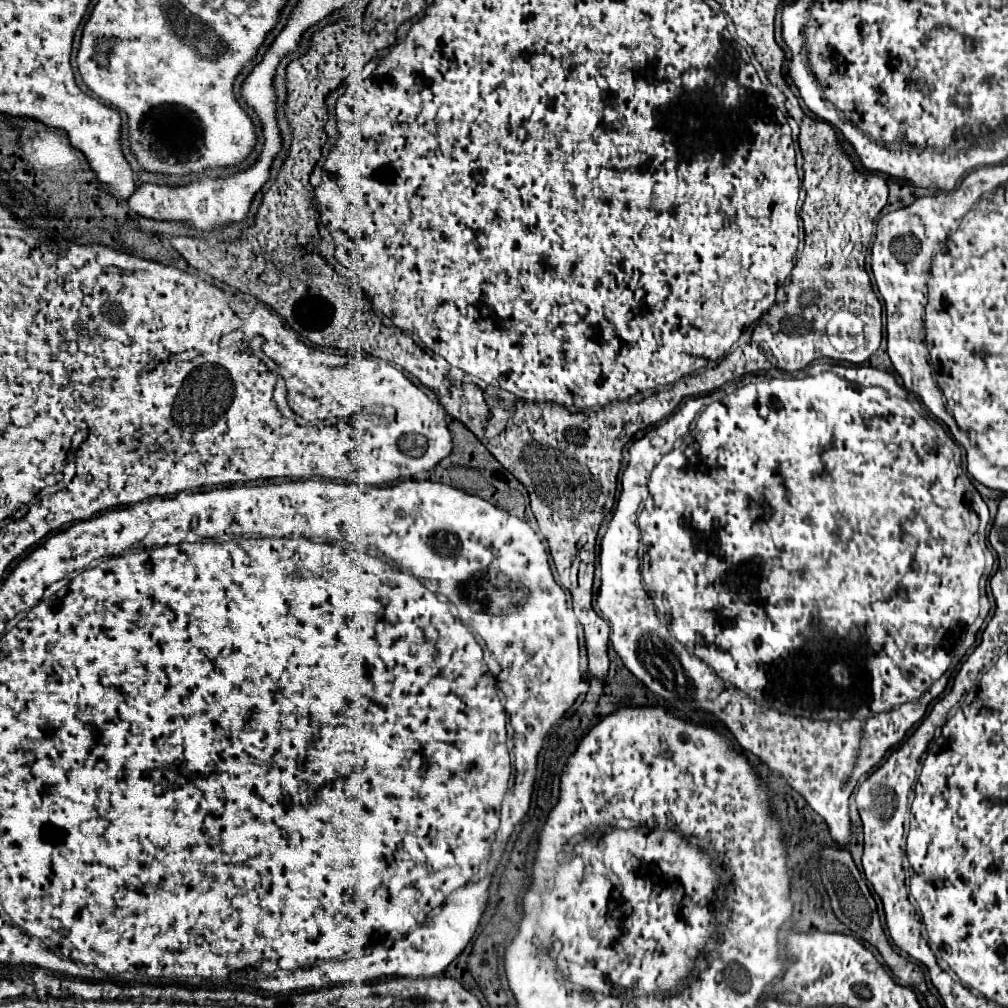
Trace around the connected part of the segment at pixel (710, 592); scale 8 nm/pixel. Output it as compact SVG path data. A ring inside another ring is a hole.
M817 362L810 365L806 373L771 370L747 374L732 382L712 395L691 396L670 417L630 445L628 463L622 475L622 493L602 537L602 587L598 593L598 607L610 623L610 641L614 651L634 677L678 711L702 711L724 723L744 751L758 755L770 771L794 787L808 805L824 817L836 845L846 847L852 839L851 794L856 795L859 786L874 772L872 767L881 766L880 761L888 751L889 758L914 733L916 729L912 725L922 722L920 719L930 701L934 701L947 687L949 676L944 673L950 667L954 645L966 629L967 633L978 632L988 615L987 580L980 583L980 579L982 576L991 577L994 563L984 539L990 512L960 466L959 454L956 453L962 452L960 446L940 423L926 418L927 411L924 411L925 415L918 412L922 410L918 398L908 395L891 372L868 365L852 367ZM844 701L852 701L848 703L848 711L850 707L852 711L858 711L860 719L836 717L826 723L814 721L822 719L824 707L842 709Z

